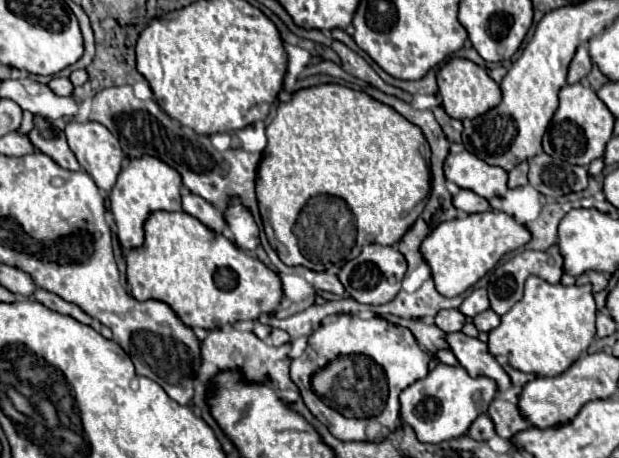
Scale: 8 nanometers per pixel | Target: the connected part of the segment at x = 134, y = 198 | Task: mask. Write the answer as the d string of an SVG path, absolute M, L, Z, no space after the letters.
M143 156L137 160L129 160L129 164L121 170L109 200L111 200L111 212L115 216L117 224L117 238L125 250L139 248L145 242L145 222L149 214L157 210L181 210L181 176L177 170L169 168L167 164L161 164L161 160L153 156Z

